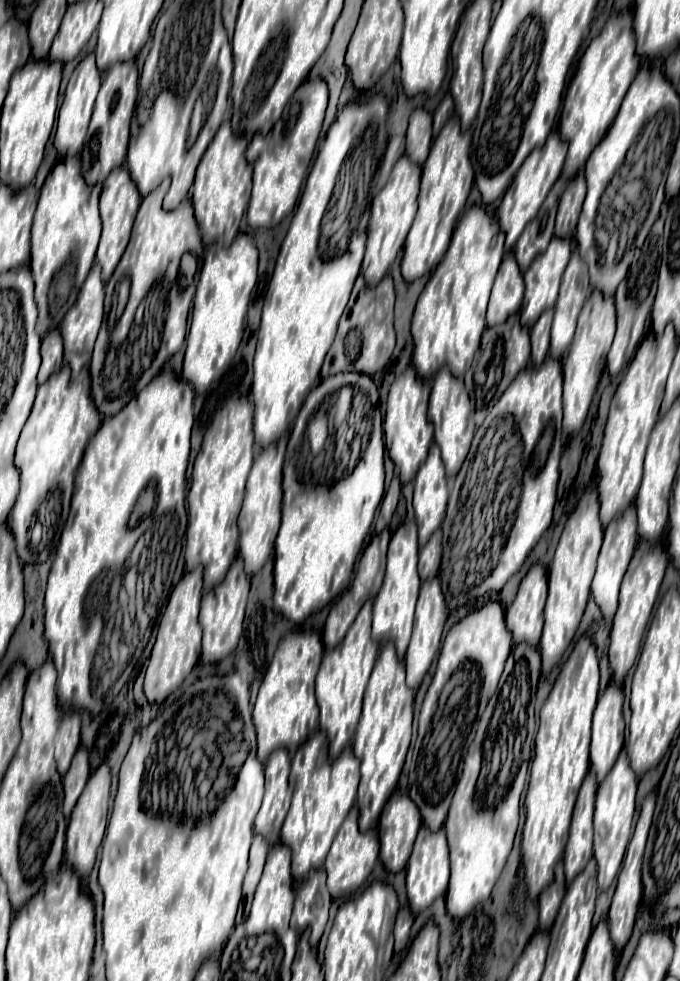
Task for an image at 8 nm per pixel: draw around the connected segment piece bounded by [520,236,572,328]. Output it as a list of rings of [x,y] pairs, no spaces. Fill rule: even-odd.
[[[552,238],[548,248],[540,252],[530,268],[524,272],[524,300],[520,308],[520,322],[532,326],[540,312],[556,304],[558,284],[570,258],[570,238]]]

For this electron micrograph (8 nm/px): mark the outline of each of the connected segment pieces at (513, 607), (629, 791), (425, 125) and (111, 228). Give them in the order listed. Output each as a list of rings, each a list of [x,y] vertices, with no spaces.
[[[532,564],[520,580],[514,602],[506,608],[506,626],[512,632],[514,644],[528,642],[538,646],[542,634],[542,610],[546,602],[546,570],[542,564]]]
[[[622,750],[612,766],[612,770],[606,774],[606,778],[598,786],[596,794],[596,810],[594,810],[594,856],[598,860],[598,886],[604,890],[612,884],[616,878],[626,844],[632,836],[632,818],[634,818],[634,798],[636,798],[636,774],[630,768],[628,752]]]
[[[414,108],[408,120],[406,132],[406,154],[418,166],[424,164],[432,142],[432,116],[424,108]]]
[[[122,164],[118,168],[114,168],[108,178],[102,184],[102,194],[100,194],[100,218],[102,218],[102,236],[100,236],[100,244],[98,244],[98,252],[96,252],[96,260],[102,268],[102,280],[108,282],[108,278],[112,276],[126,244],[130,238],[130,230],[132,230],[132,222],[134,216],[138,212],[138,204],[140,204],[142,196],[136,188],[136,184],[130,178],[128,168]]]

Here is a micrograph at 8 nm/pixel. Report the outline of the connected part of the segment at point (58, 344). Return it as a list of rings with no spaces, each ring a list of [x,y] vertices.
[[[50,328],[42,338],[42,366],[38,372],[38,382],[46,380],[62,364],[62,334],[58,328]]]

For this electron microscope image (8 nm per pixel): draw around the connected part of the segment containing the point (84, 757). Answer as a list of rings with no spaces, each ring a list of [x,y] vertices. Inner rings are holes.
[[[78,746],[74,758],[72,758],[72,764],[68,768],[68,772],[64,774],[62,778],[62,784],[64,784],[64,816],[70,816],[86,780],[90,776],[90,766],[88,766],[88,752],[84,746]]]

